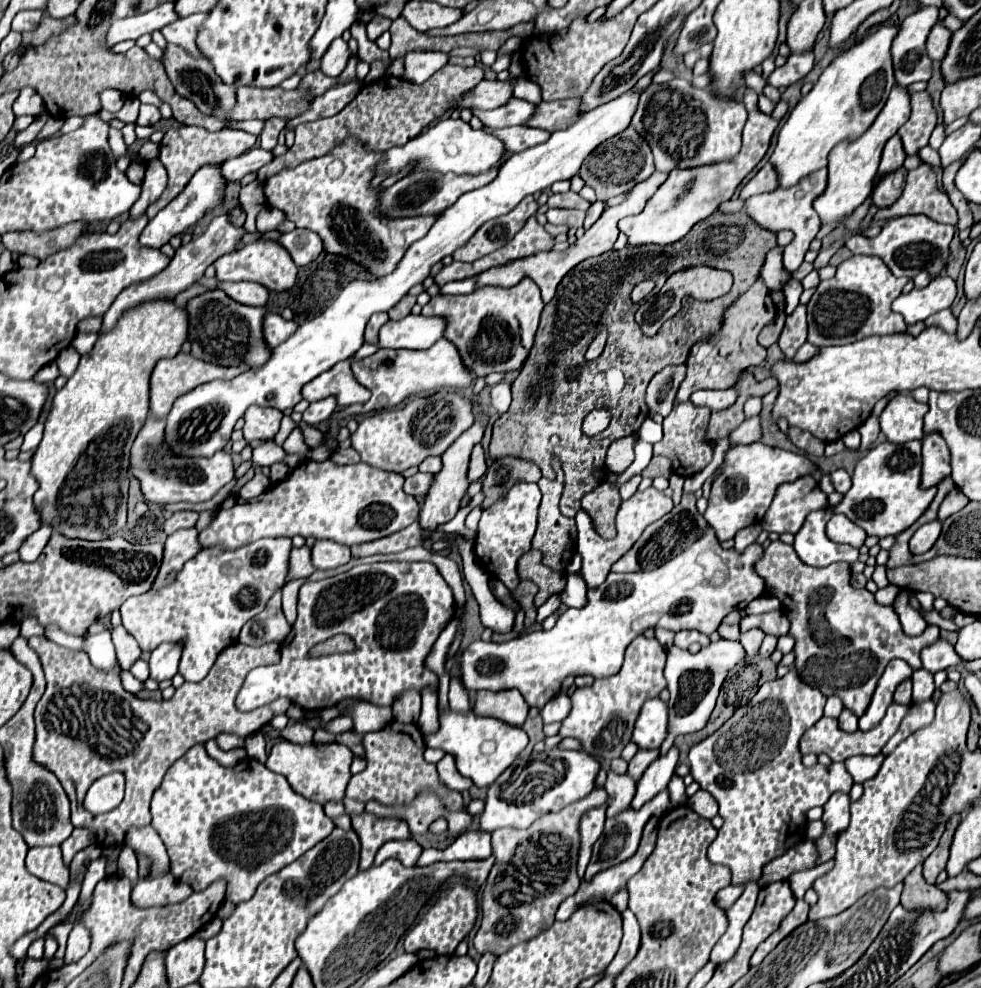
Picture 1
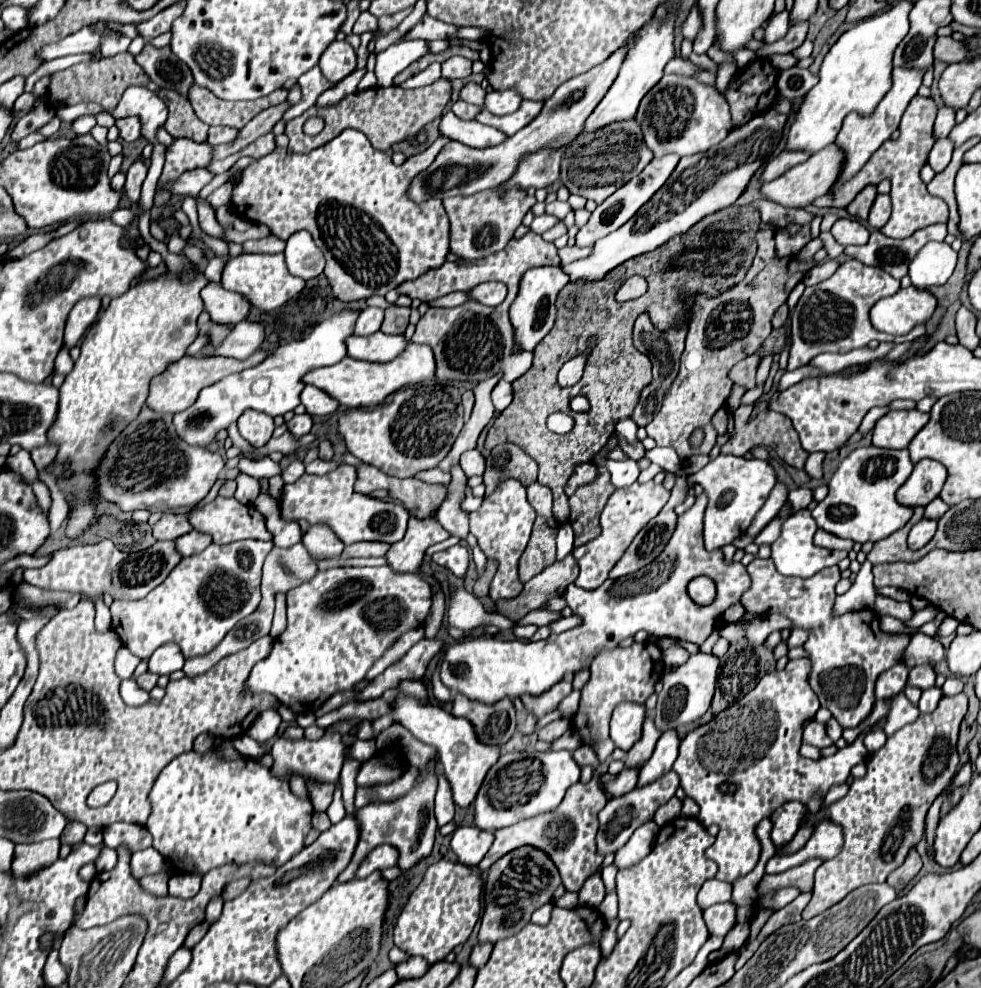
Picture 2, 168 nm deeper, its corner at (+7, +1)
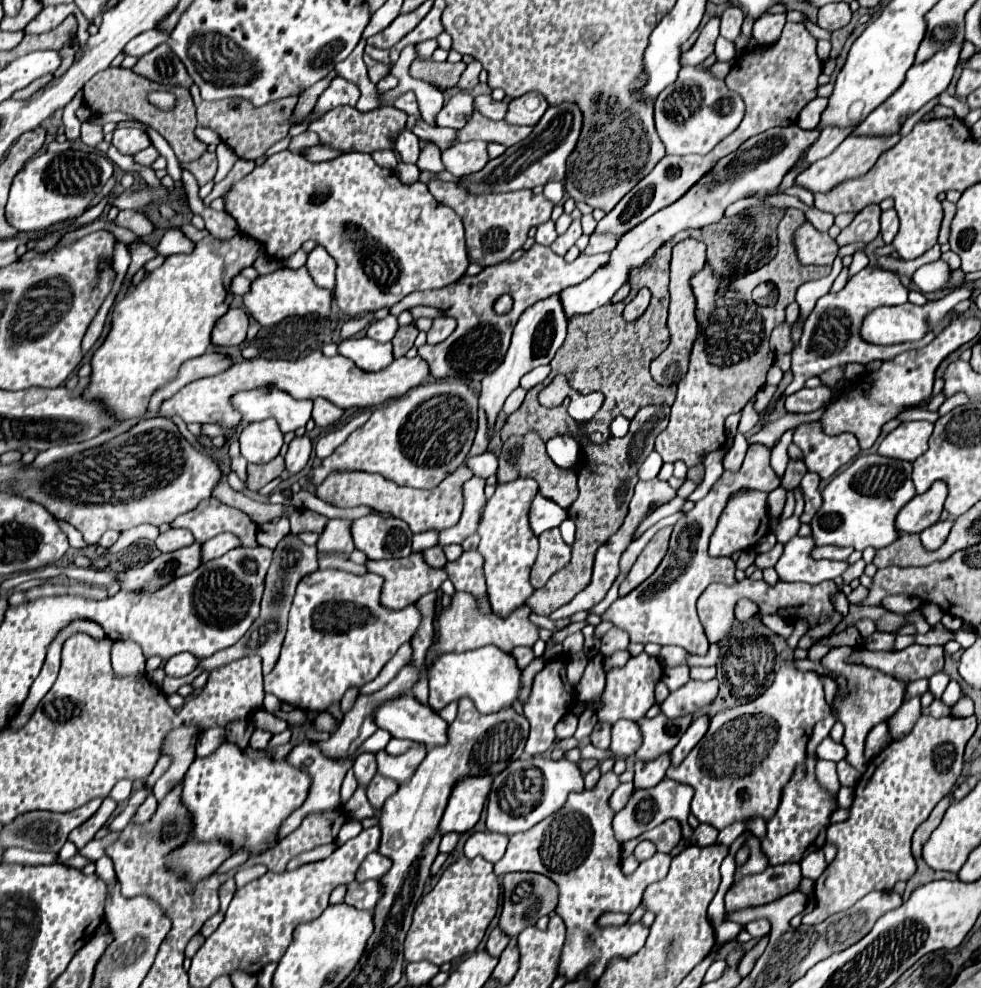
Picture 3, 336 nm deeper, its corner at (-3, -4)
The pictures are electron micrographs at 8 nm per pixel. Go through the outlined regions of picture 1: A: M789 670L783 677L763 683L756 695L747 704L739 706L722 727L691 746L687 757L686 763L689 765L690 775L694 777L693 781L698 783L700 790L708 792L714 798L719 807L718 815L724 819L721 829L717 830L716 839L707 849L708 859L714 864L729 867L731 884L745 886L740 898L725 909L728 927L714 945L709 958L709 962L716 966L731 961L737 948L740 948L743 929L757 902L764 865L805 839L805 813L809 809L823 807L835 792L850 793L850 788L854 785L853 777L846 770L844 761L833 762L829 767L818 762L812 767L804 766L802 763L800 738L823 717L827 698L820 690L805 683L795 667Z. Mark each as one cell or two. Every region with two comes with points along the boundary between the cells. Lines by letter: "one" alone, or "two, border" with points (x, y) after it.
A: one

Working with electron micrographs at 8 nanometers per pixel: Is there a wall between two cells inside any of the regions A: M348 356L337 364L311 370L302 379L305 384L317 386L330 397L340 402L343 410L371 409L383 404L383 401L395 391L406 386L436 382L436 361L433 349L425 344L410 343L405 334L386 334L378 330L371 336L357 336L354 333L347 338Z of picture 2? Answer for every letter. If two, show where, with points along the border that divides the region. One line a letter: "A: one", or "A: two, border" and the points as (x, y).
A: two, border (410, 343), (401, 353), (388, 361), (368, 361), (348, 356)

